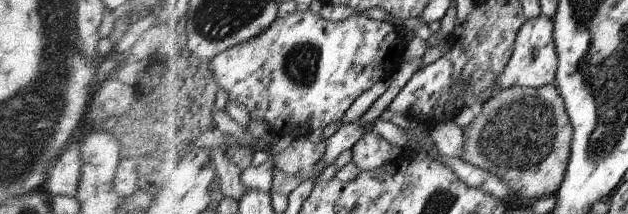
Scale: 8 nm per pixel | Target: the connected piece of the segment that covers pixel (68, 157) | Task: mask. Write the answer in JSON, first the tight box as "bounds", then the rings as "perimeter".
{"bounds":[42,143,81,196],"perimeter":[[[78,143],[69,144],[47,173],[42,189],[49,196],[74,196],[81,176],[81,165]]]}

